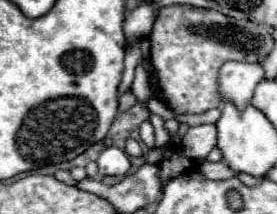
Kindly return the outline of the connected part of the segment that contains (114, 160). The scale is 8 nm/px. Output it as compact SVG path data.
M108 147L98 157L98 173L100 175L112 175L112 177L124 177L130 169L130 159L126 151L118 147Z

